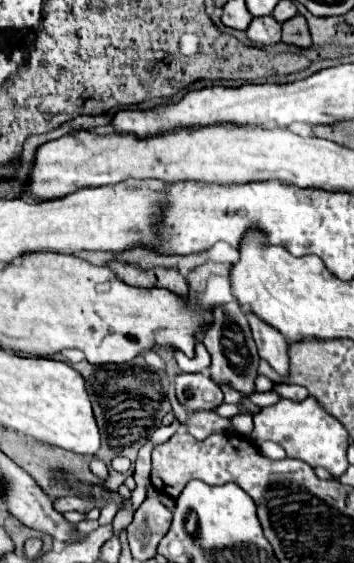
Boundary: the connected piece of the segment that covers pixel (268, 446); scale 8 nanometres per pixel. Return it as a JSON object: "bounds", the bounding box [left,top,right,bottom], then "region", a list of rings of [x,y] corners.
{"bounds":[259,442,287,458],"region":[[[263,442],[263,444],[259,446],[259,452],[263,452],[263,456],[267,454],[267,456],[271,456],[271,458],[285,458],[285,456],[287,456],[285,450],[283,450],[279,444],[275,444],[275,442]]]}

